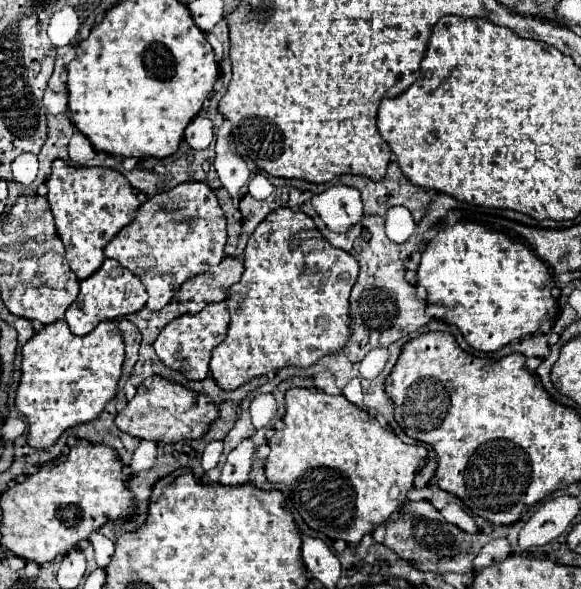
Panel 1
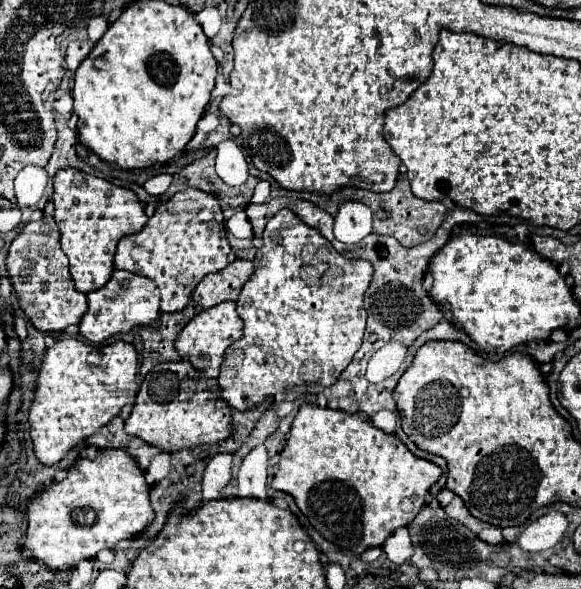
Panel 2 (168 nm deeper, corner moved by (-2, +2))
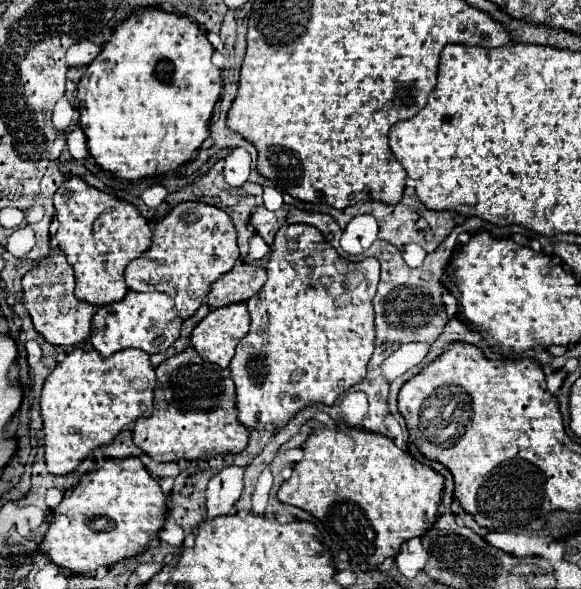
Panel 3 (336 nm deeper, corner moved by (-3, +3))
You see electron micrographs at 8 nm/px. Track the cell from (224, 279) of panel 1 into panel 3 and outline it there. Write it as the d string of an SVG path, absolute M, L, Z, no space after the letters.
M237 263L229 273L221 275L211 293L207 295L207 303L211 309L219 309L233 303L243 303L253 297L267 281L265 269L251 263Z

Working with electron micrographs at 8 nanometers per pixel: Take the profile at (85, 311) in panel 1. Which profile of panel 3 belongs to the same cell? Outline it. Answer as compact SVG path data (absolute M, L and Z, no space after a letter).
M129 291L123 301L99 307L91 323L91 343L103 355L111 357L117 351L137 347L145 353L167 351L181 333L183 319L175 313L175 303L163 293L135 293Z

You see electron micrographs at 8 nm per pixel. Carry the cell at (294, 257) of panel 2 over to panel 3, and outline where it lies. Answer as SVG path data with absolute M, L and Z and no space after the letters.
M283 225L279 231L277 231L277 237L275 237L275 243L271 247L271 253L269 253L269 265L267 265L267 283L263 285L263 289L259 293L255 293L255 297L251 297L247 301L247 307L249 307L249 313L251 313L251 329L247 333L247 337L243 337L237 345L237 351L235 351L235 357L231 359L231 375L233 375L233 381L235 381L235 389L237 389L237 411L239 411L239 421L247 427L247 429L267 429L267 427L273 427L273 429L283 429L299 411L303 411L305 407L311 407L311 405L317 405L317 403L323 403L323 405L333 405L343 393L347 393L353 385L361 383L367 375L367 363L373 355L373 349L375 349L375 327L373 327L373 297L375 297L375 291L377 291L377 283L379 283L379 261L373 259L373 257L367 257L363 261L347 261L347 259L341 259L337 255L337 251L325 241L325 237L321 237L321 233L311 227L311 225Z

